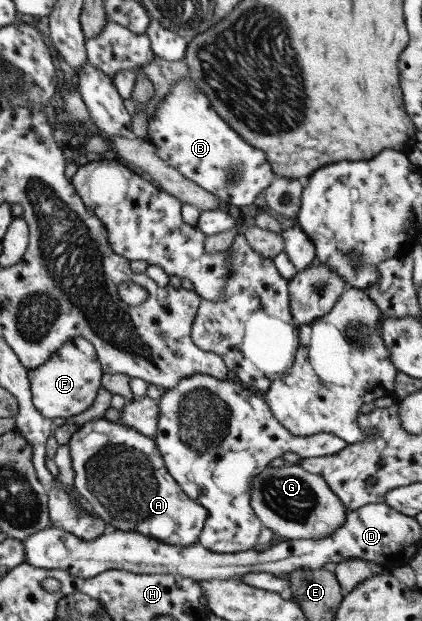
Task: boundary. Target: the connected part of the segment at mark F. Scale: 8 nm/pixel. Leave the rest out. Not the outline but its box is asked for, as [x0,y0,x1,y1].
[28,337,102,419]

